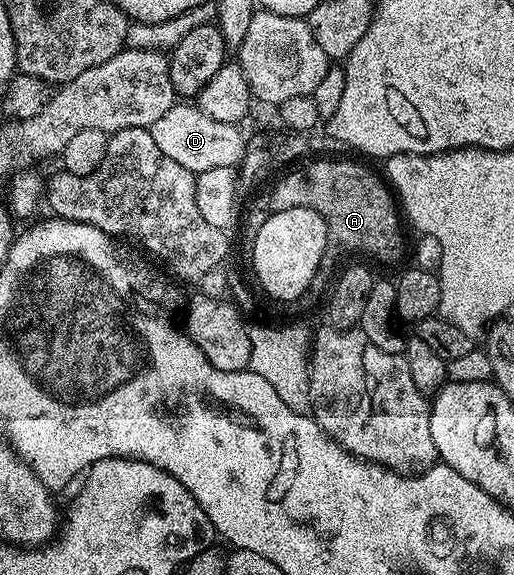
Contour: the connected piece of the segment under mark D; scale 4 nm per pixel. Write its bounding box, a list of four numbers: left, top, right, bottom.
[149,104,247,175]

